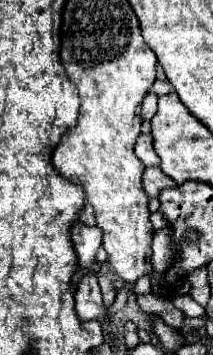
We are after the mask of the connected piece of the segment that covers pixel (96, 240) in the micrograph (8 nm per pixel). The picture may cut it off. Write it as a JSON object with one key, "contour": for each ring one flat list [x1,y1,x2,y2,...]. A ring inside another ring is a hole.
{"contour":[[76,223,76,227,72,227,72,241,78,253,80,267,88,267,96,257,96,249,102,245,102,233,98,231,98,227]]}

